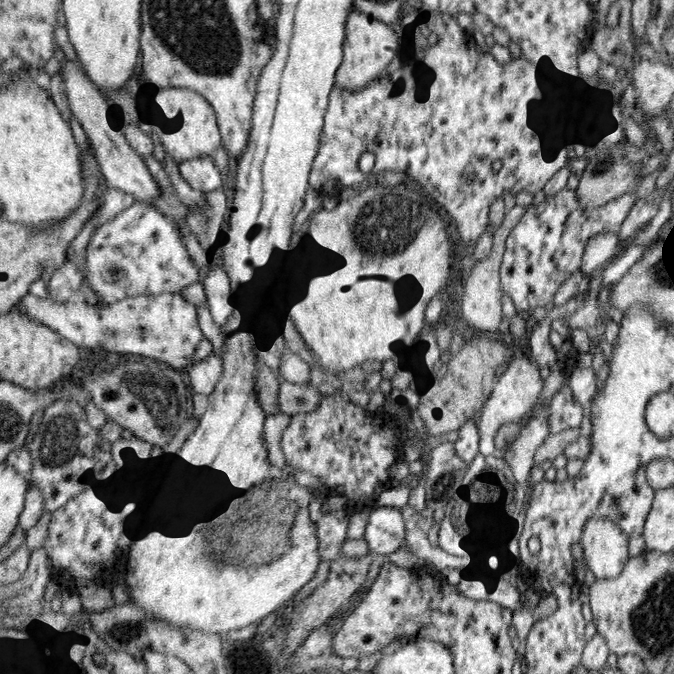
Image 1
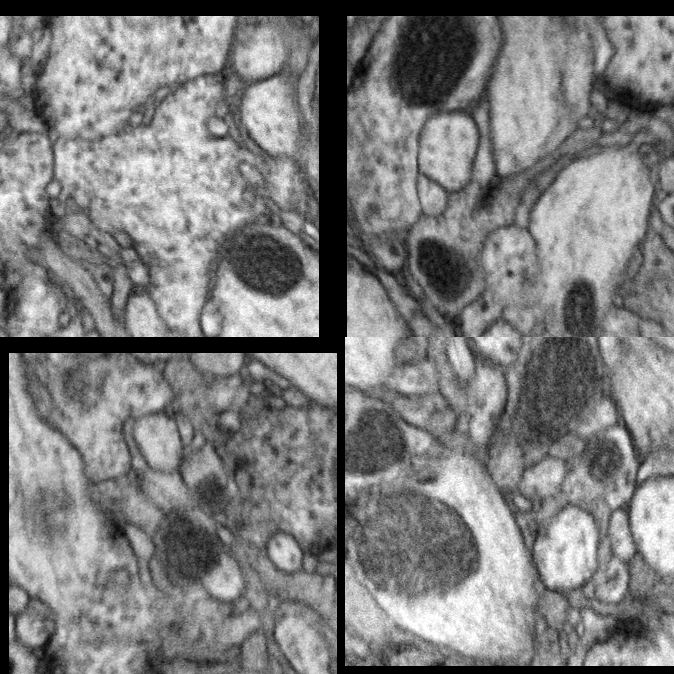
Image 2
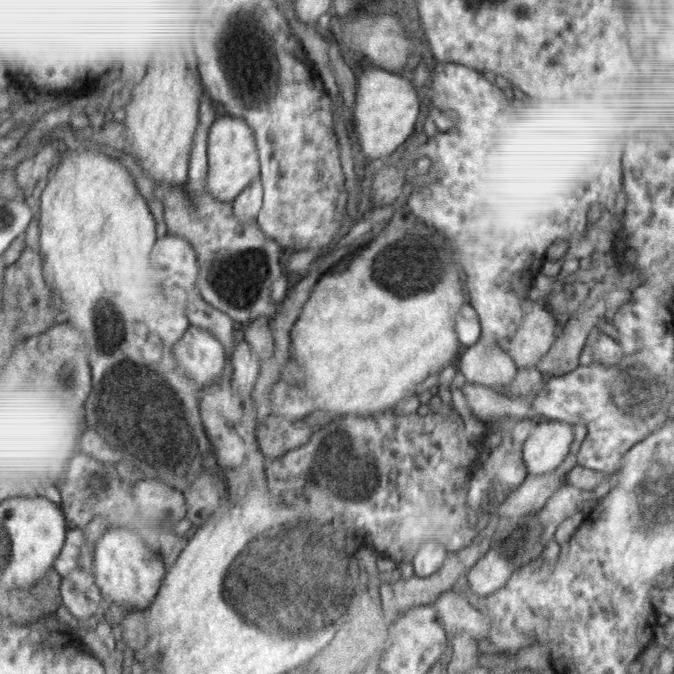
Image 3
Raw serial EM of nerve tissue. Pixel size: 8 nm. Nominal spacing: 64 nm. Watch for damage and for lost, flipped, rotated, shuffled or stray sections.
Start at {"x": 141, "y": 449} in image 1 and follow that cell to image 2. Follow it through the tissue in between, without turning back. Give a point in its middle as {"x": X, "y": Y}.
{"x": 540, "y": 483}

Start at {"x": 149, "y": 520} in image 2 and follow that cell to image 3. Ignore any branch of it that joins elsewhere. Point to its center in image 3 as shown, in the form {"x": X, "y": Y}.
{"x": 561, "y": 504}

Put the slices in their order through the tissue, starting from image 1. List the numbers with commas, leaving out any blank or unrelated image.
1, 2, 3

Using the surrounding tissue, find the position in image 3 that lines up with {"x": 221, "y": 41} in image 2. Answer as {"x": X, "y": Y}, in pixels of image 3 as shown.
{"x": 436, "y": 31}

